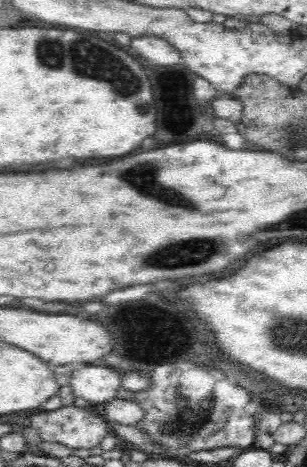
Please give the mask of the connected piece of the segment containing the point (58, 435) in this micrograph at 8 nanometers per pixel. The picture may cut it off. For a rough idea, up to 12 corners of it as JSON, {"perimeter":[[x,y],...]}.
{"perimeter":[[74,405],[37,411],[30,426],[45,442],[99,445],[109,423]]}

